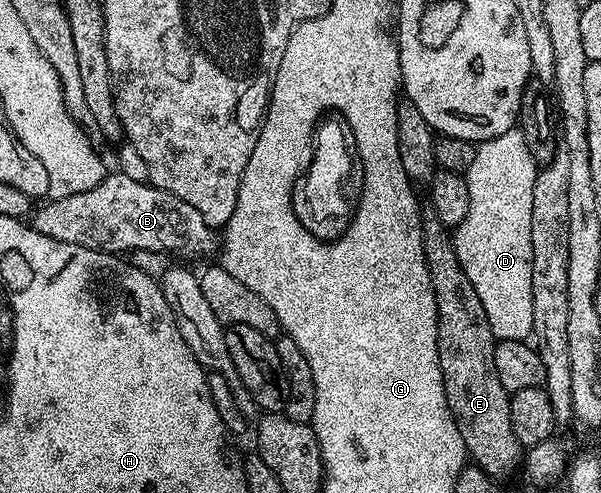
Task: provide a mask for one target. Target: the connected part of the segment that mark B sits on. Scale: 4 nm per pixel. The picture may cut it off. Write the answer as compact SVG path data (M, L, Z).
M117 170L103 176L92 190L50 198L46 202L43 208L33 209L32 227L40 234L72 246L98 248L101 252L115 254L148 250L163 254L179 252L182 256L202 256L214 248L215 229L206 225L200 210L176 198L176 194L168 194L168 190L133 180Z

